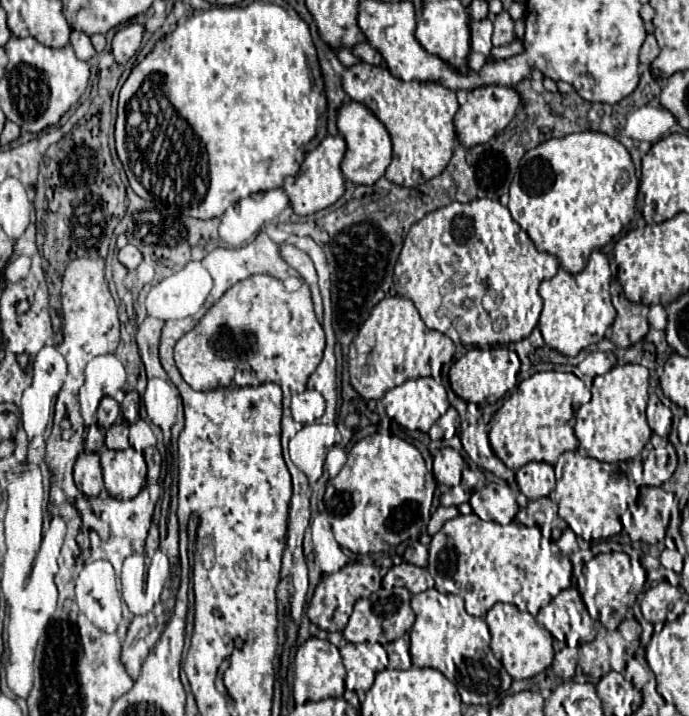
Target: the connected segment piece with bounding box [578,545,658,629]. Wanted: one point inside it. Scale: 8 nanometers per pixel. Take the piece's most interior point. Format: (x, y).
(619, 578)

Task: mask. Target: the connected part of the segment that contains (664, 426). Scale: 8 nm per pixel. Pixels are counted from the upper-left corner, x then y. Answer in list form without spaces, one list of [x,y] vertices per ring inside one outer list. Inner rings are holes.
[[[655,393],[649,395],[647,421],[649,421],[649,427],[653,429],[653,433],[657,433],[657,435],[667,435],[671,429],[671,409],[665,407]]]

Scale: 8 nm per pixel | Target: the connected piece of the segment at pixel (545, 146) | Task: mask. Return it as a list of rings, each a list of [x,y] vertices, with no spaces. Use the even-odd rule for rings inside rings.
[[[599,131],[571,133],[561,139],[549,139],[523,155],[519,171],[511,183],[509,211],[527,231],[537,251],[555,255],[565,271],[579,273],[585,269],[591,251],[605,247],[633,219],[637,189],[639,181],[635,177],[631,155],[619,141]]]

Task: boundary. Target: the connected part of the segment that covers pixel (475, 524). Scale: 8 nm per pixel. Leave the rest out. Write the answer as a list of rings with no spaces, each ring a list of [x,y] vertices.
[[[475,513],[449,519],[429,545],[429,573],[439,593],[455,593],[465,599],[467,613],[485,617],[495,603],[515,603],[521,611],[537,615],[559,591],[571,585],[571,569],[537,569],[541,531],[519,523],[499,525],[483,521]]]

